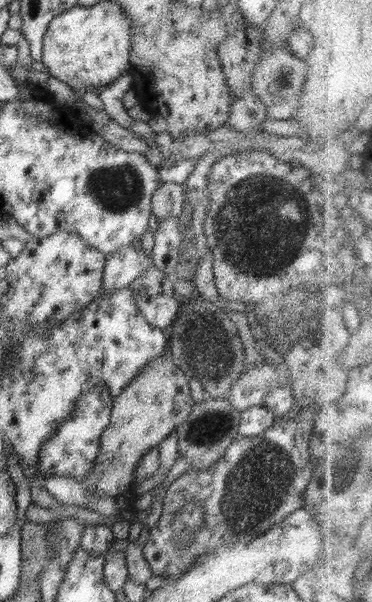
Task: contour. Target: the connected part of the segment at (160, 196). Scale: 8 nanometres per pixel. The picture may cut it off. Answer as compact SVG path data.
M174 182L161 183L151 198L151 213L157 220L167 218L178 218L184 209L185 204L185 184Z

